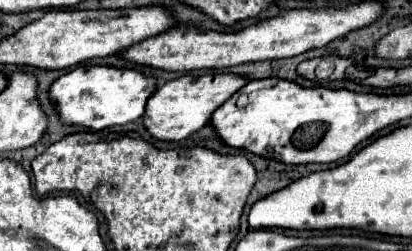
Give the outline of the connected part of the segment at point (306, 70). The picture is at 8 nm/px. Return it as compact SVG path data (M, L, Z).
M313 58L313 60L305 60L305 62L301 62L299 66L297 66L297 74L299 76L303 76L303 78L307 78L307 80L317 80L317 76L315 76L315 68L317 68L317 64L319 62L323 62L323 58Z

